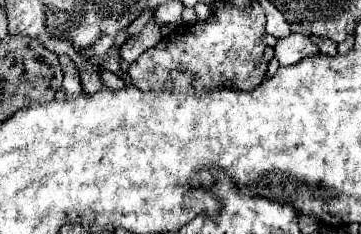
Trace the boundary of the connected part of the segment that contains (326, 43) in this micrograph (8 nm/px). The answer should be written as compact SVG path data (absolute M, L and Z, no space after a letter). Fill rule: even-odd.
M311 36L311 40L317 44L317 48L319 48L321 54L325 54L325 56L335 56L337 54L337 44L333 40L317 38L317 36Z

